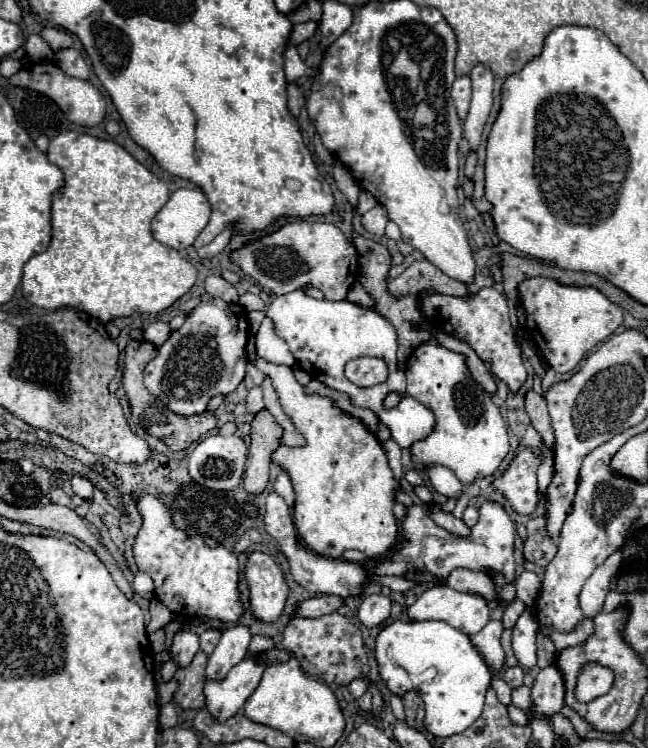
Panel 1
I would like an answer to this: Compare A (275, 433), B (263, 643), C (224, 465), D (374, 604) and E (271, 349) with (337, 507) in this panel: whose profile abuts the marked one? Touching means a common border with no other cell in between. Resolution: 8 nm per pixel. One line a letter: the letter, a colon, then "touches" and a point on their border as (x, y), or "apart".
A: touches (273, 451)
B: apart
C: apart
D: apart
E: touches (273, 362)

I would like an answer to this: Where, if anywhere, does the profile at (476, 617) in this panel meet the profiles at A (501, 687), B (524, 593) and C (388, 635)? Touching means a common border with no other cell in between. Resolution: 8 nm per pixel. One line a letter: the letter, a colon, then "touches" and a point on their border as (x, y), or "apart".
A: apart
B: apart
C: touches (442, 621)

